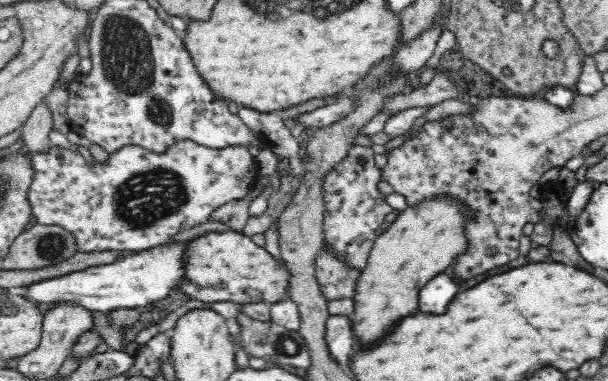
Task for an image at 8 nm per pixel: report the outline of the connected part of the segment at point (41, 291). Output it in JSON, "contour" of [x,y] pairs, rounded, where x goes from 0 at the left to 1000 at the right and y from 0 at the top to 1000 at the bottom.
{"contour":[[[283,640],[283,646],[266,643],[266,651],[240,654],[240,661],[230,667],[211,669],[196,680],[189,690],[179,696],[156,698],[133,709],[128,714],[117,714],[105,724],[56,740],[46,751],[33,753],[28,769],[36,772],[43,785],[48,785],[59,798],[76,798],[76,803],[89,803],[97,795],[125,795],[128,803],[141,806],[148,819],[176,822],[188,811],[219,811],[230,803],[240,803],[247,793],[253,793],[253,782],[270,787],[280,761],[286,761],[304,735],[304,677],[299,677],[299,646],[303,640]]]}

